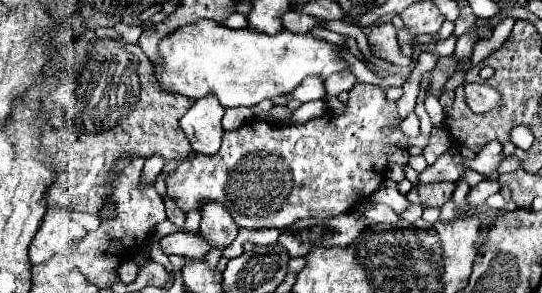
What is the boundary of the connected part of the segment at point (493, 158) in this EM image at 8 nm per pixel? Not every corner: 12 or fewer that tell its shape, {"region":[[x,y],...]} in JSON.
{"region":[[488,143],[466,167],[488,177],[498,173],[502,149],[492,153]]}

